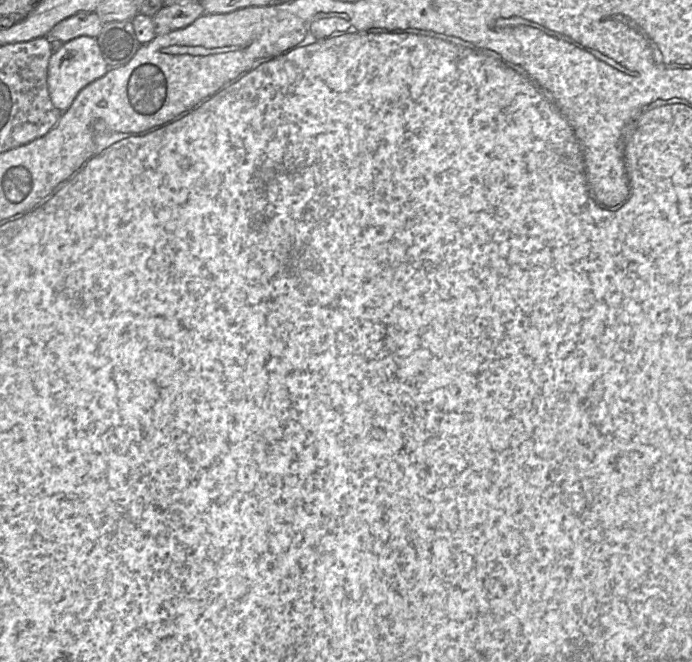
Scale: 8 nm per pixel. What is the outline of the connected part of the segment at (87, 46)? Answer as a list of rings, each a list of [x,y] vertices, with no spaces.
[[[80,36],[64,43],[57,52],[52,53],[48,66],[48,87],[54,106],[62,113],[67,111],[78,93],[90,83],[104,76],[109,68],[97,38]]]

